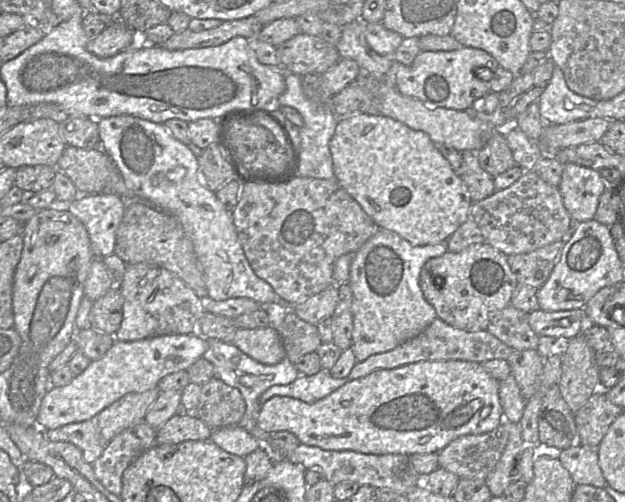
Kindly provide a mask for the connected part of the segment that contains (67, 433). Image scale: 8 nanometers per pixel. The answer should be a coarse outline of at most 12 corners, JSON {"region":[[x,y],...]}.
{"region":[[96,417],[45,430],[93,464],[107,444]]}

